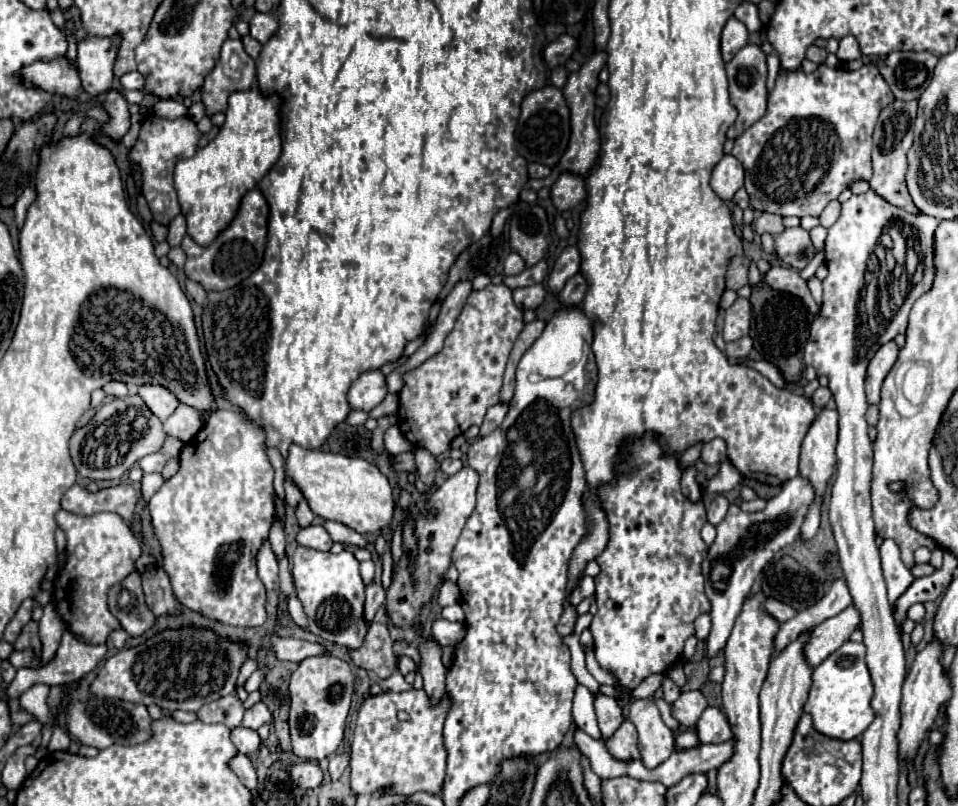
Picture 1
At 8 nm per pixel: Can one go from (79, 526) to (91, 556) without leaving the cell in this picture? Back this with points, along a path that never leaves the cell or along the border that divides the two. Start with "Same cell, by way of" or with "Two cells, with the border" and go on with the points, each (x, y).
Same cell, by way of (92, 554)

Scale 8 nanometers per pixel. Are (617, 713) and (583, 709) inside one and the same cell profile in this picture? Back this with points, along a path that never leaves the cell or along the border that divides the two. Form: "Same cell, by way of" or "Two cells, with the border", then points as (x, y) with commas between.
Two cells, with the border (593, 694), (593, 704), (595, 714), (597, 717), (597, 722), (602, 734), (602, 739)

